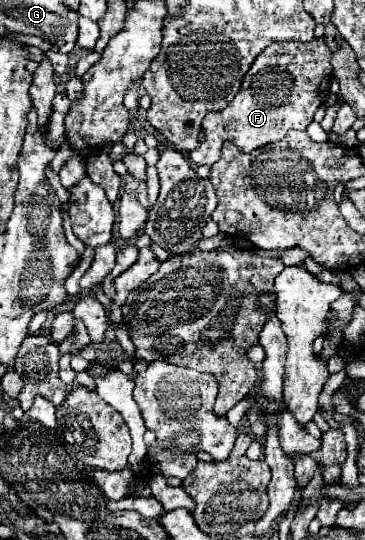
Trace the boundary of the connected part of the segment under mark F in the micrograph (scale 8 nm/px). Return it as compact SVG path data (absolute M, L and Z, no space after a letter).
M323 39L309 43L271 43L267 51L255 59L251 71L247 71L233 103L203 119L205 141L189 153L189 159L197 165L211 167L221 159L225 141L233 141L243 153L251 153L283 139L291 129L307 129L317 107L329 97L331 73L331 51Z

